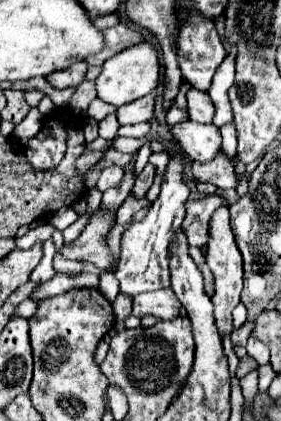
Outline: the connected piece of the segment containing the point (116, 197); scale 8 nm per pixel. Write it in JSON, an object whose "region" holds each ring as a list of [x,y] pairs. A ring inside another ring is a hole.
{"region":[[[126,171],[126,177],[118,187],[104,191],[104,197],[102,197],[102,203],[100,203],[104,207],[104,211],[116,211],[124,203],[124,199],[132,191],[132,187],[134,187],[134,173]]]}

